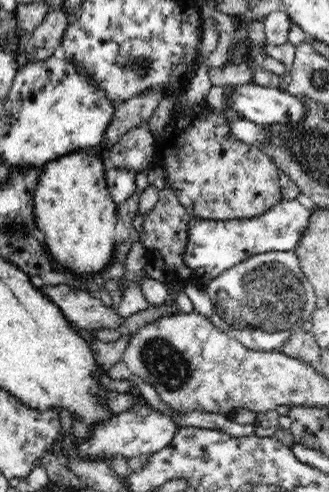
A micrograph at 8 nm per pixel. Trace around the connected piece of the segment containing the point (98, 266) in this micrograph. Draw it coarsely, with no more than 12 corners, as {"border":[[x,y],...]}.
{"border":[[89,150],[33,197],[46,250],[78,277],[115,258],[117,203]]}

